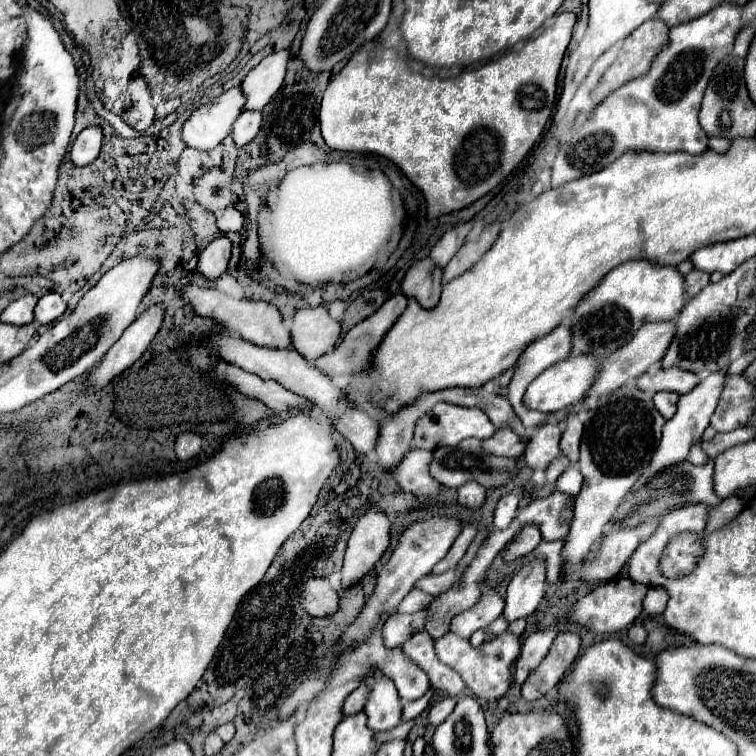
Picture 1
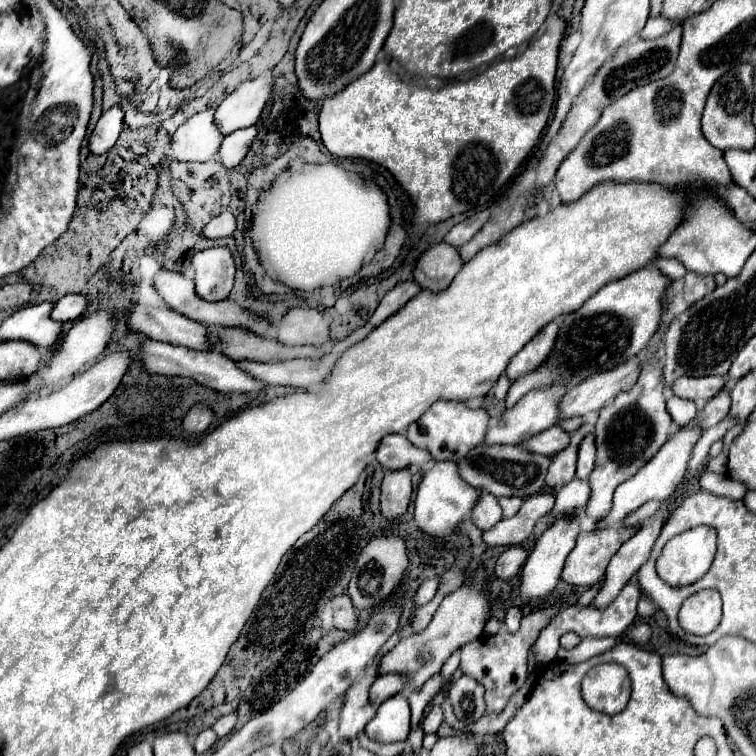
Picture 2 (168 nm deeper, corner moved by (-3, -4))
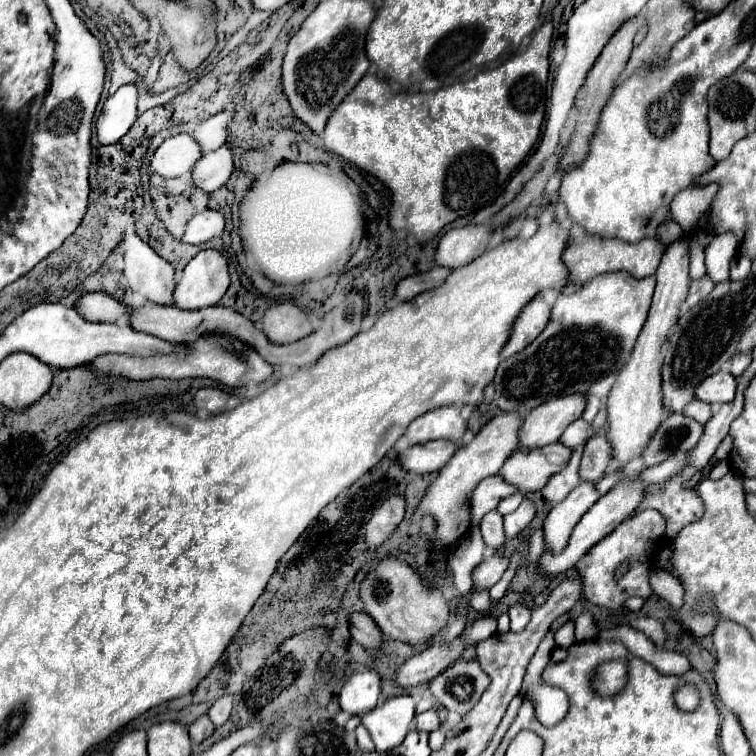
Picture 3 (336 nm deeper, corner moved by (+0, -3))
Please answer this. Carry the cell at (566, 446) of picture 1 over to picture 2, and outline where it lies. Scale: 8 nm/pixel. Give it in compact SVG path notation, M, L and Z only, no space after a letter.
M586 434L584 440L580 442L578 448L578 464L576 464L576 476L582 480L588 480L588 474L594 468L594 456L596 456L596 446L594 446L594 436Z

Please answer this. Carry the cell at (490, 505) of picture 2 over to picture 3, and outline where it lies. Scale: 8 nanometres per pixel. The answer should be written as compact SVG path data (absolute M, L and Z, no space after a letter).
M491 511L481 521L481 535L485 539L485 545L491 549L499 549L505 543L505 531L503 531L503 517L497 511Z

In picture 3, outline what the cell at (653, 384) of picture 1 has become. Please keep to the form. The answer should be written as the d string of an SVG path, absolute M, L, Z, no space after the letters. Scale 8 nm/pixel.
M719 371L717 375L711 375L697 387L695 397L711 405L721 405L721 403L733 401L735 393L737 393L735 377L727 371Z

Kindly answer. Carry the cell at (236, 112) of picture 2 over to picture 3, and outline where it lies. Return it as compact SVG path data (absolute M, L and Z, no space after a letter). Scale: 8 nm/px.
M225 109L213 117L209 117L207 121L203 121L195 131L193 131L193 139L197 139L199 147L203 153L215 151L217 147L221 147L227 139L227 125L233 119L233 111Z

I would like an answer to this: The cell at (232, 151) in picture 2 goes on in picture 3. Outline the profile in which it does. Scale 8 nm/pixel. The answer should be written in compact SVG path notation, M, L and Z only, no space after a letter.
M227 145L219 147L217 151L205 153L193 167L191 181L205 193L213 193L229 181L233 171L233 155Z

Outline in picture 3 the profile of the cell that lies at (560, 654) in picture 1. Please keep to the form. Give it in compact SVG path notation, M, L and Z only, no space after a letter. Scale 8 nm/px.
M567 621L557 633L555 633L555 643L557 647L567 648L575 643L575 625L571 621Z

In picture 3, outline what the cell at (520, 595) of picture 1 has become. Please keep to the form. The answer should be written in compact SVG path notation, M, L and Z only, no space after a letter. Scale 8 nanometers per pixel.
M581 481L559 505L551 509L547 515L545 529L545 545L551 551L561 551L567 545L569 533L579 523L583 513L599 499L599 493L591 481Z

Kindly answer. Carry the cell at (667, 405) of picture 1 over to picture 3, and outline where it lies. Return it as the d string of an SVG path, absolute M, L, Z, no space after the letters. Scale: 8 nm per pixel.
M695 399L695 401L691 401L691 403L685 407L685 411L683 411L683 413L685 413L685 415L689 415L691 419L695 419L697 423L705 425L705 423L711 419L711 415L713 415L713 405L703 403L703 401Z

